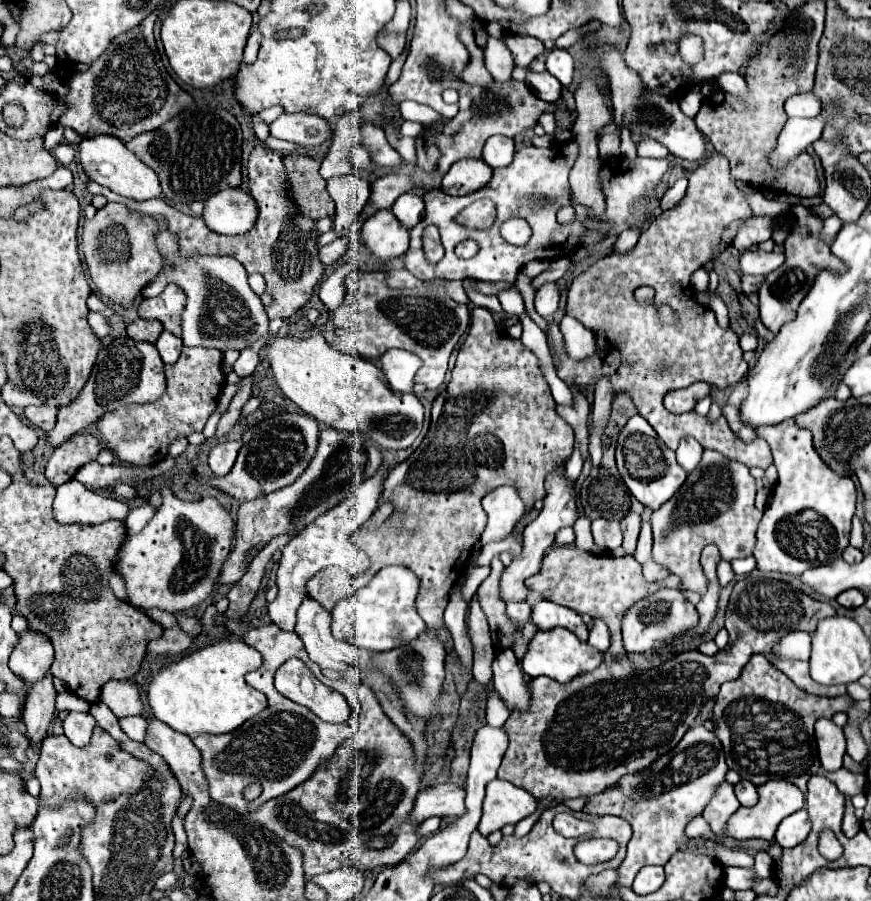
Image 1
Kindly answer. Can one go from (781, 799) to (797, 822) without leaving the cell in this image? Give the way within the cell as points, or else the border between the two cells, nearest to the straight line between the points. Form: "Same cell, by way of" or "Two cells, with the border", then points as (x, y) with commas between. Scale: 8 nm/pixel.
Two cells, with the border (774, 840), (778, 825), (788, 815), (806, 807)

